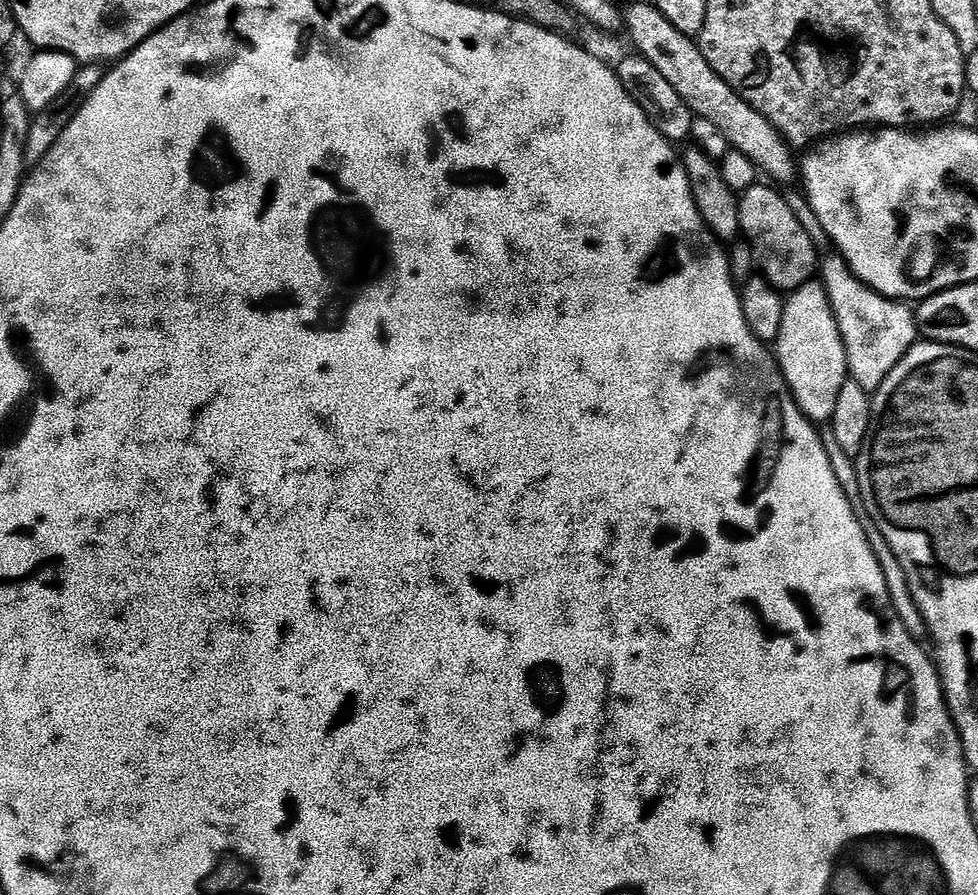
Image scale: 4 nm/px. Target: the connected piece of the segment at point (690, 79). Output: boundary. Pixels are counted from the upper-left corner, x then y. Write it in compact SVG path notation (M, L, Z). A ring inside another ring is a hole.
M655 3L632 4L622 16L623 23L628 28L628 36L637 53L645 56L649 62L661 71L674 90L682 94L693 113L699 118L714 122L726 136L731 147L735 151L746 154L755 162L757 169L764 172L773 181L792 180L798 176L798 160L795 160L794 149L784 135L769 122L754 106L750 106L748 100L742 99L738 92L728 85L710 66L710 62L704 57L699 43L693 37L682 34L682 30L674 27L660 13Z

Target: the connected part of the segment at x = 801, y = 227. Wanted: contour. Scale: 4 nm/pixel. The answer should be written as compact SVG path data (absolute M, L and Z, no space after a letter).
M757 182L750 190L739 193L740 232L752 243L756 256L760 259L759 271L782 294L797 292L804 284L817 275L818 257L816 244L808 233L806 225L800 221L792 204L768 182Z

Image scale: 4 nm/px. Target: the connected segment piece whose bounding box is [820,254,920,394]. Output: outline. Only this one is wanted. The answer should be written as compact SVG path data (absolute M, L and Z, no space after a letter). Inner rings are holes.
M833 254L820 264L820 282L827 290L847 350L851 381L874 394L891 370L920 338L915 311L903 301L890 300L861 282L844 257Z

